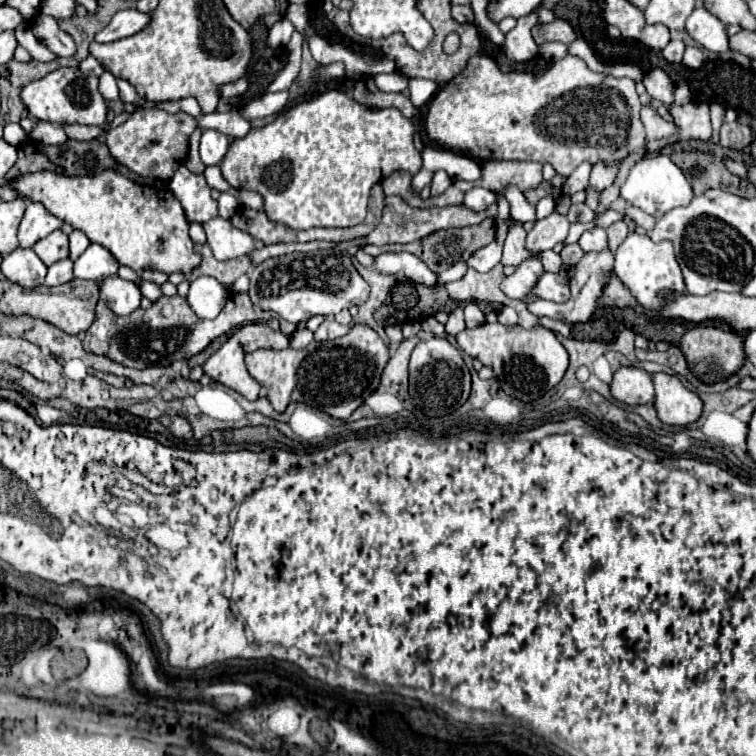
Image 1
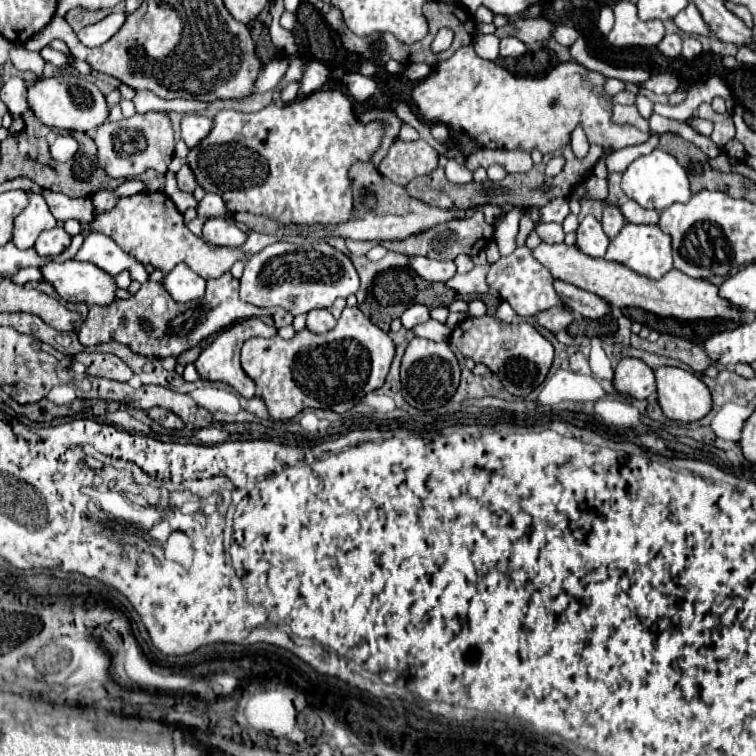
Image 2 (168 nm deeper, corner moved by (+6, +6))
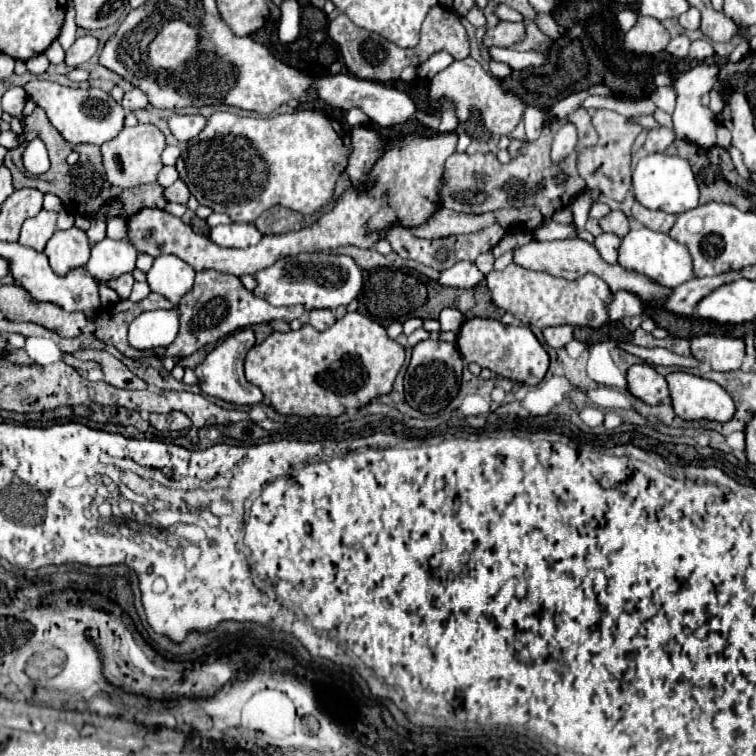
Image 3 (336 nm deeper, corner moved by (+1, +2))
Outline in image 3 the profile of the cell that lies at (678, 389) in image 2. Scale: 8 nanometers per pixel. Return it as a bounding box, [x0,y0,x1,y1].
[667,372,735,422]

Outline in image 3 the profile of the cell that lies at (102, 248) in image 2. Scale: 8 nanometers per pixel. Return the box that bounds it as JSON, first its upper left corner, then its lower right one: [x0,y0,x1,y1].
[87,238,137,280]

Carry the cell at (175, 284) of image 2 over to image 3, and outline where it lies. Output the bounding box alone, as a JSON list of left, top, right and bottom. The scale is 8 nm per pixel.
[147,254,195,304]

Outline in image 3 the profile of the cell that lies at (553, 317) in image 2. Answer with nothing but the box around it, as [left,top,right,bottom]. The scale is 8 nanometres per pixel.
[543,326,573,348]

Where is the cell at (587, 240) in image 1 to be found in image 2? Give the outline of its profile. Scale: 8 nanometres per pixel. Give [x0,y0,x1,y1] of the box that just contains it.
[576,216,608,258]

